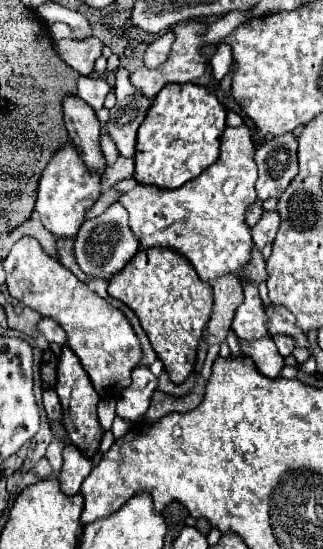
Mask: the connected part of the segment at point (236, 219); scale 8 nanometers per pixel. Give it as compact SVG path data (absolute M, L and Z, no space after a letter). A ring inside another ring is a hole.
M246 124L226 128L220 146L220 158L206 168L198 178L186 182L178 190L158 190L136 184L130 192L122 194L118 202L130 212L130 226L142 250L168 248L182 254L202 282L214 282L224 274L240 278L244 288L244 302L240 314L234 316L232 330L240 340L258 340L268 334L268 316L258 296L256 284L244 278L244 266L252 260L252 234L246 224L246 208L256 202L256 164L254 142Z

